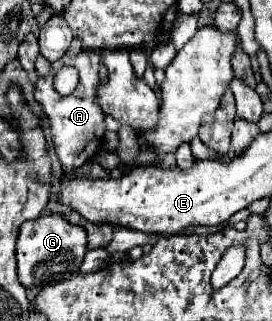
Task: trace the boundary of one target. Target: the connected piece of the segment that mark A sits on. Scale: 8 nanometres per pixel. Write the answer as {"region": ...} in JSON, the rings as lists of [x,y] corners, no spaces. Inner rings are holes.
{"region":[[[79,52],[71,60],[73,68],[79,70],[79,84],[69,96],[61,96],[55,86],[53,78],[61,70],[61,60],[53,62],[51,72],[47,76],[39,76],[39,82],[35,86],[35,100],[43,106],[49,124],[51,124],[51,140],[55,144],[55,152],[63,164],[65,170],[75,170],[83,166],[101,146],[103,134],[105,134],[105,124],[103,124],[103,110],[97,102],[97,88],[99,88],[99,76],[97,76],[97,66],[99,66],[99,52]]]}

